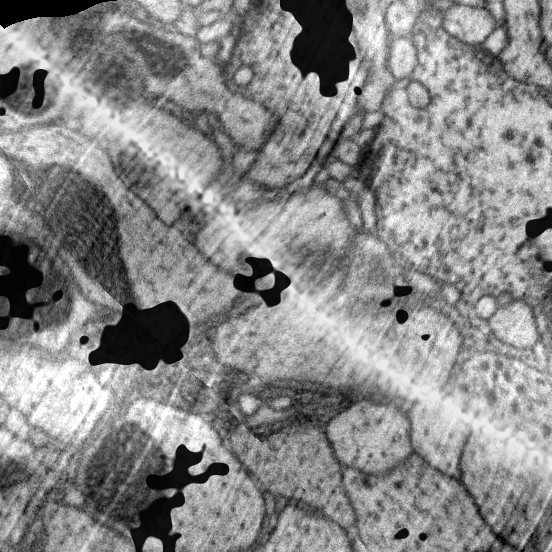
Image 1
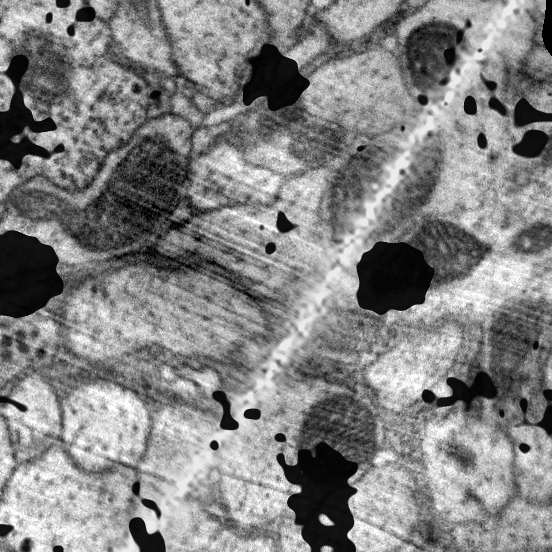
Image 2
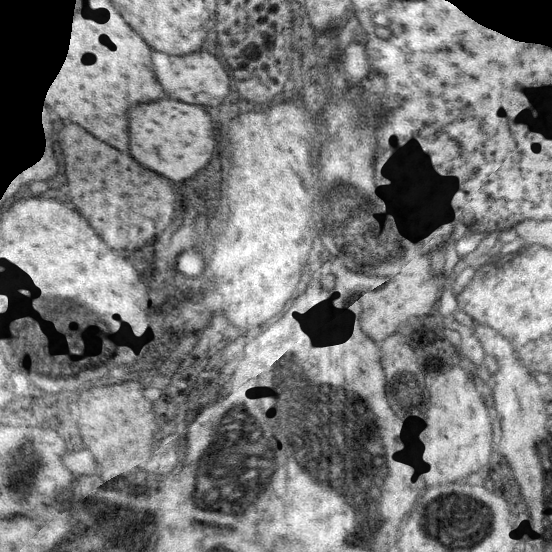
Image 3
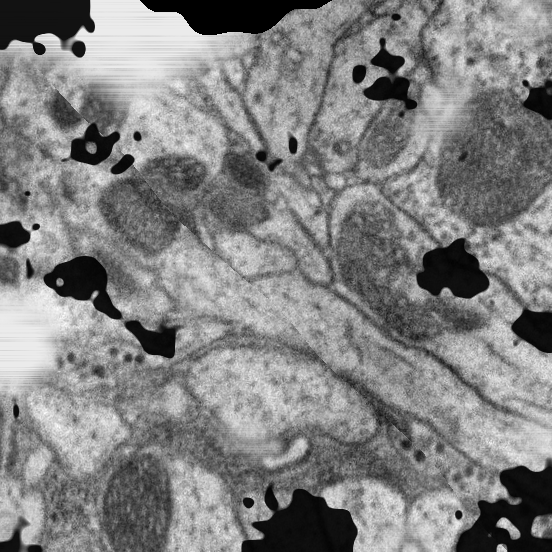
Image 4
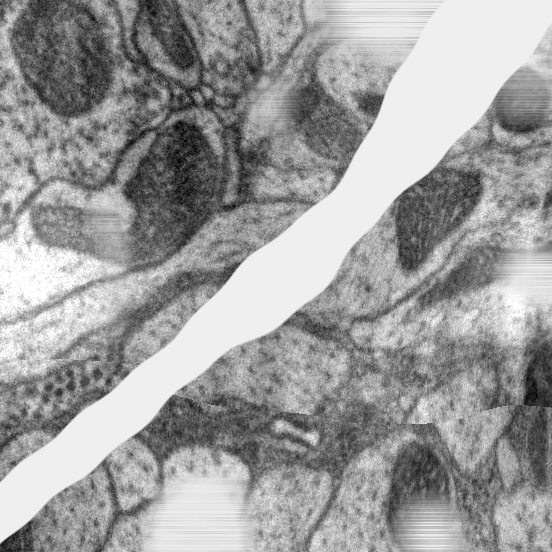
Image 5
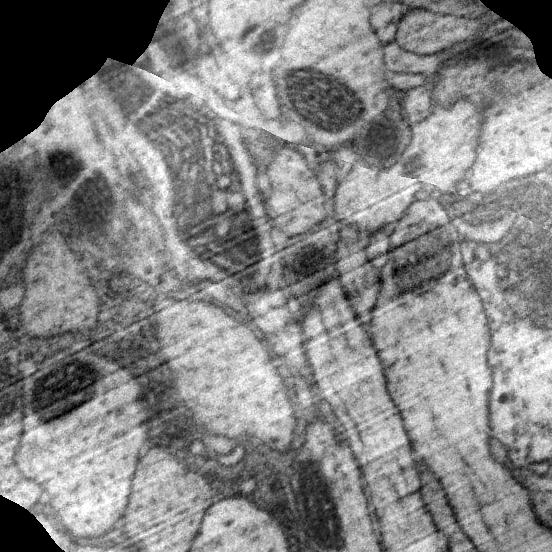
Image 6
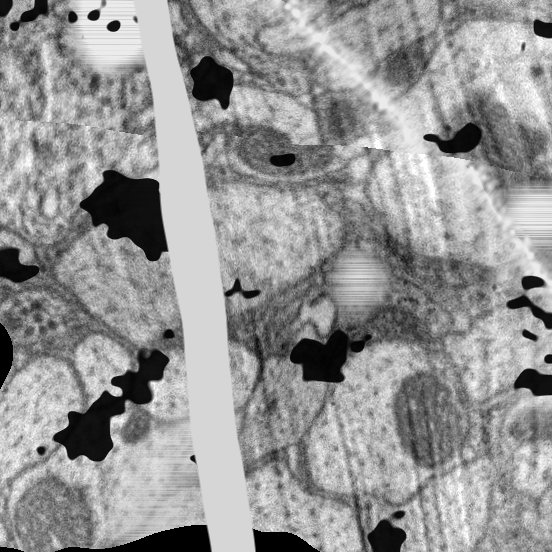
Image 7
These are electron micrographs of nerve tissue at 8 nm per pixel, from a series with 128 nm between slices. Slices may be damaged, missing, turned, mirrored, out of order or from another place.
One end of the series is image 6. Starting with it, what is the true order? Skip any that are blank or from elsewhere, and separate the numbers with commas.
6, 4, 5, 2, 3, 1, 7

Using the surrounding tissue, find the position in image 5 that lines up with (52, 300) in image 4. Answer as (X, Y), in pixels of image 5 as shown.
(496, 282)

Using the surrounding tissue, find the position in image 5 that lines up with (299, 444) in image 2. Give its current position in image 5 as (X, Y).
(380, 501)

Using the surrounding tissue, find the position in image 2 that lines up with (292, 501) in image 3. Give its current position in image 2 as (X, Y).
(468, 197)

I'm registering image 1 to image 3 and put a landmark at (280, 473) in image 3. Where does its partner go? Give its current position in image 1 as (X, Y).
(25, 228)

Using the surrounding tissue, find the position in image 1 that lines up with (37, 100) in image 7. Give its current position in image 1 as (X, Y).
(476, 207)

